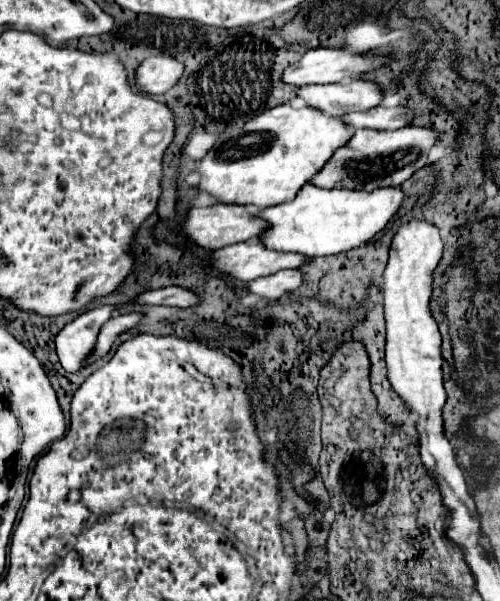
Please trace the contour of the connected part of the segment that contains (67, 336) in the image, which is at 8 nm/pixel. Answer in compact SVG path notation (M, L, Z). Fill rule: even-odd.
M111 304L87 310L57 334L57 356L67 372L77 372L83 366L85 356L93 350L99 328L113 316L115 310L119 308Z

